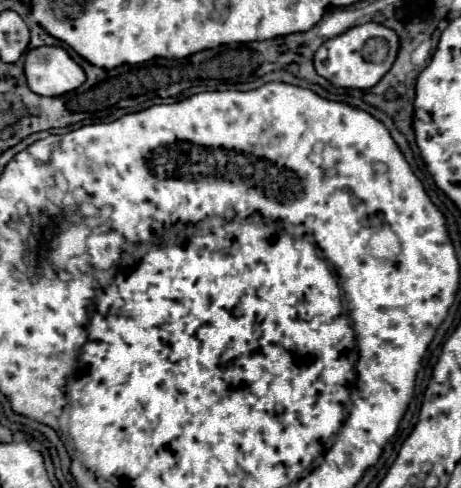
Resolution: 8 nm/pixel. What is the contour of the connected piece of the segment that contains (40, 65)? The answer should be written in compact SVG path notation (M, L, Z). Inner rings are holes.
M36 47L26 53L26 79L34 93L58 97L78 89L84 81L84 69L68 55L64 47Z

